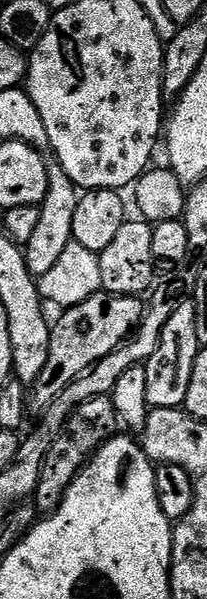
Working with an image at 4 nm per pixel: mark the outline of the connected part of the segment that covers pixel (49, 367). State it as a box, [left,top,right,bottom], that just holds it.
[28,291,144,415]

